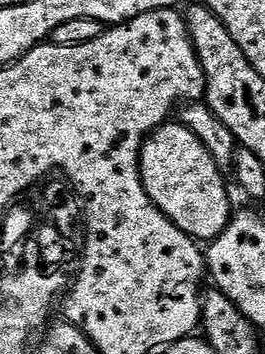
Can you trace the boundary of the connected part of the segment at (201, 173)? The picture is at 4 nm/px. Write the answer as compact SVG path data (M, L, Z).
M177 121L167 122L156 131L149 132L138 157L138 167L142 170L142 184L148 197L173 221L185 235L195 241L214 239L230 224L230 195L226 192L224 172L208 153L208 149L197 137Z

